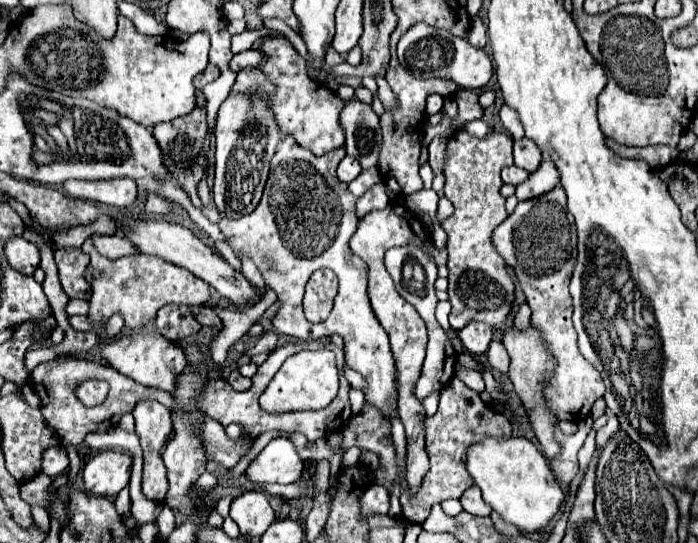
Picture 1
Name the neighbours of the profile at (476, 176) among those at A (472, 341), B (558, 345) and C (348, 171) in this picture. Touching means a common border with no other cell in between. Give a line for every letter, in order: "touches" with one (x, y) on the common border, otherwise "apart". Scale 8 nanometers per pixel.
A: touches (479, 321)
B: touches (493, 244)
C: apart

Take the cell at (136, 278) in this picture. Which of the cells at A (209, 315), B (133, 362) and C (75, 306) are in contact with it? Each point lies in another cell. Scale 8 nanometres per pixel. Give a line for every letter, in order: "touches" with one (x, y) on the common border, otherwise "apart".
A: touches (196, 304)
B: touches (137, 330)
C: touches (88, 308)

